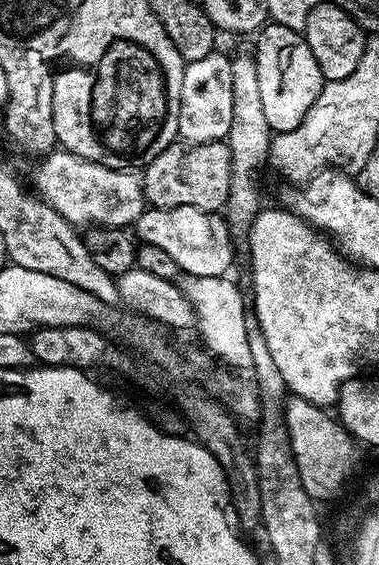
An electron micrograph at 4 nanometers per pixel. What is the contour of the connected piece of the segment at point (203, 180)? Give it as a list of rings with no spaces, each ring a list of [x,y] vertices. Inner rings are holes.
[[[227,142],[172,143],[143,168],[144,198],[154,207],[193,207],[219,212],[230,193],[231,151]]]

